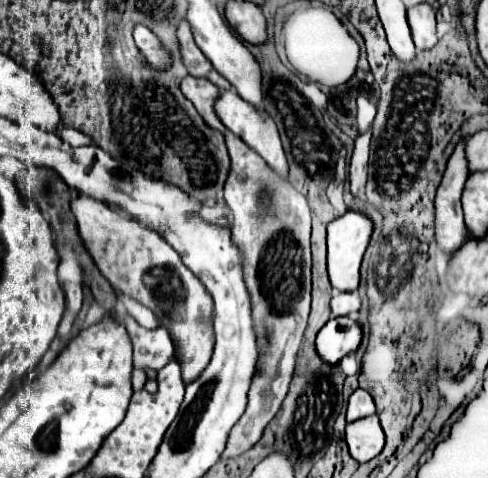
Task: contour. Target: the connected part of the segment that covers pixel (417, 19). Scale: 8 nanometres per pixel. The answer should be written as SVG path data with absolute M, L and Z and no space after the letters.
M417 4L409 8L409 26L417 50L429 50L437 44L437 22L435 10L429 4Z

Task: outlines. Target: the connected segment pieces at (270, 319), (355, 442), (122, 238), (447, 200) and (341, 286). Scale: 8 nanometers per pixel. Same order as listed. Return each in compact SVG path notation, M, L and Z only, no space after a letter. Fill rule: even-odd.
M187 76L181 80L181 92L191 100L201 114L201 118L217 128L225 136L225 144L231 158L231 170L225 182L225 202L233 210L233 240L243 250L243 272L245 282L253 302L253 320L257 328L257 346L259 346L259 366L253 376L249 390L249 404L245 414L233 426L229 434L227 448L223 458L233 458L249 450L263 434L269 420L281 408L281 402L289 390L291 374L295 368L295 356L307 326L309 304L311 304L311 212L303 194L299 194L285 178L275 174L255 150L251 150L241 138L235 138L213 110L213 102L219 96L219 88L205 80ZM259 190L273 190L273 206L259 206ZM269 332L269 342L263 340L263 334Z
M373 414L369 418L347 424L347 444L351 456L357 462L369 462L371 458L375 458L385 444L385 434L379 418Z
M79 196L71 208L77 218L81 238L85 240L85 246L101 274L117 292L131 296L157 316L161 328L169 330L169 336L177 346L175 360L181 366L183 382L195 382L195 378L199 378L199 374L207 368L215 346L215 332L211 326L213 298L207 294L205 286L159 234L127 220L107 204L89 196Z
M467 138L457 142L447 162L447 170L443 174L443 182L435 198L435 210L437 210L435 238L437 238L441 252L447 256L459 250L459 246L463 246L465 236L467 236L467 228L463 222L463 210L461 210L461 192L469 176L465 144L467 144Z
M347 212L327 226L327 272L333 290L353 292L359 286L359 266L371 238L371 220L359 212Z

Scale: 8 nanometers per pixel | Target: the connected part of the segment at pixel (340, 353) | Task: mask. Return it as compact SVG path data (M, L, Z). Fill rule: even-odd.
M341 316L329 320L317 334L315 348L319 352L319 358L327 364L337 364L343 356L357 350L361 342L361 328L355 320Z

